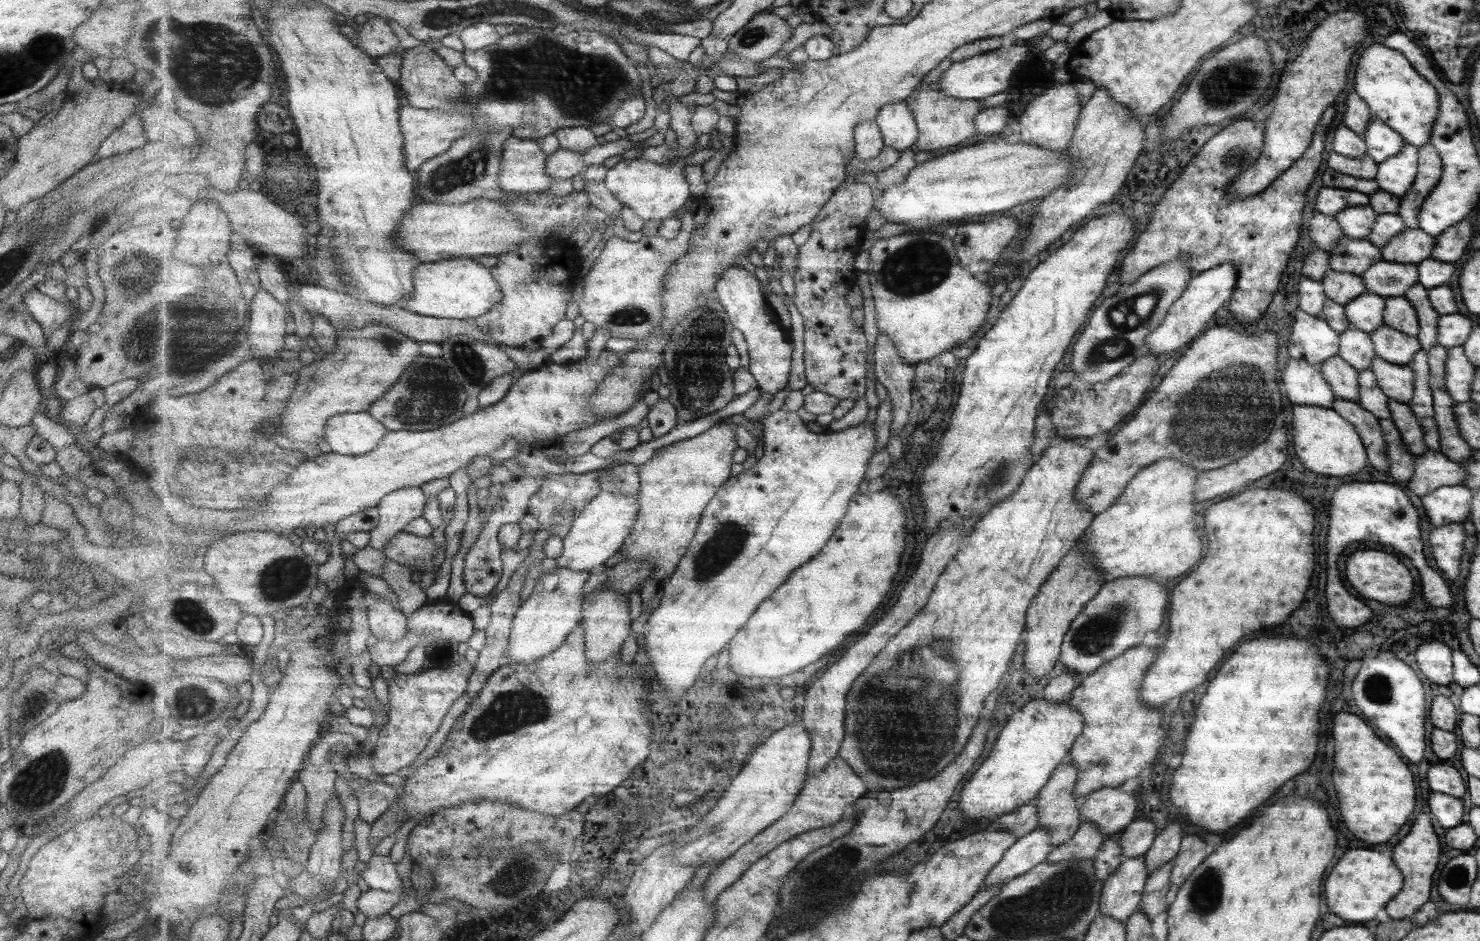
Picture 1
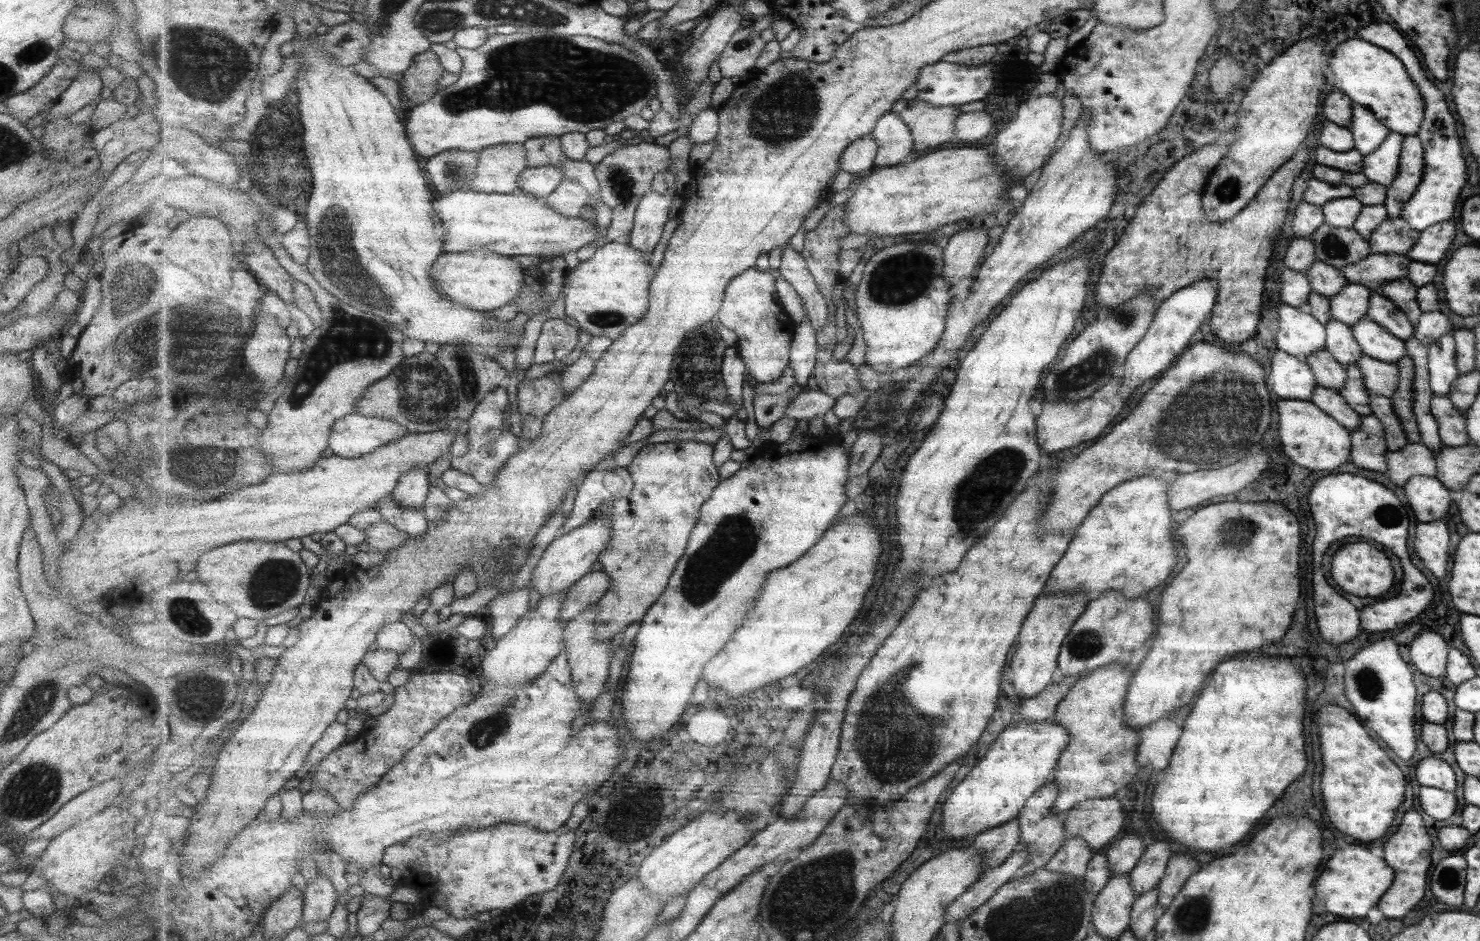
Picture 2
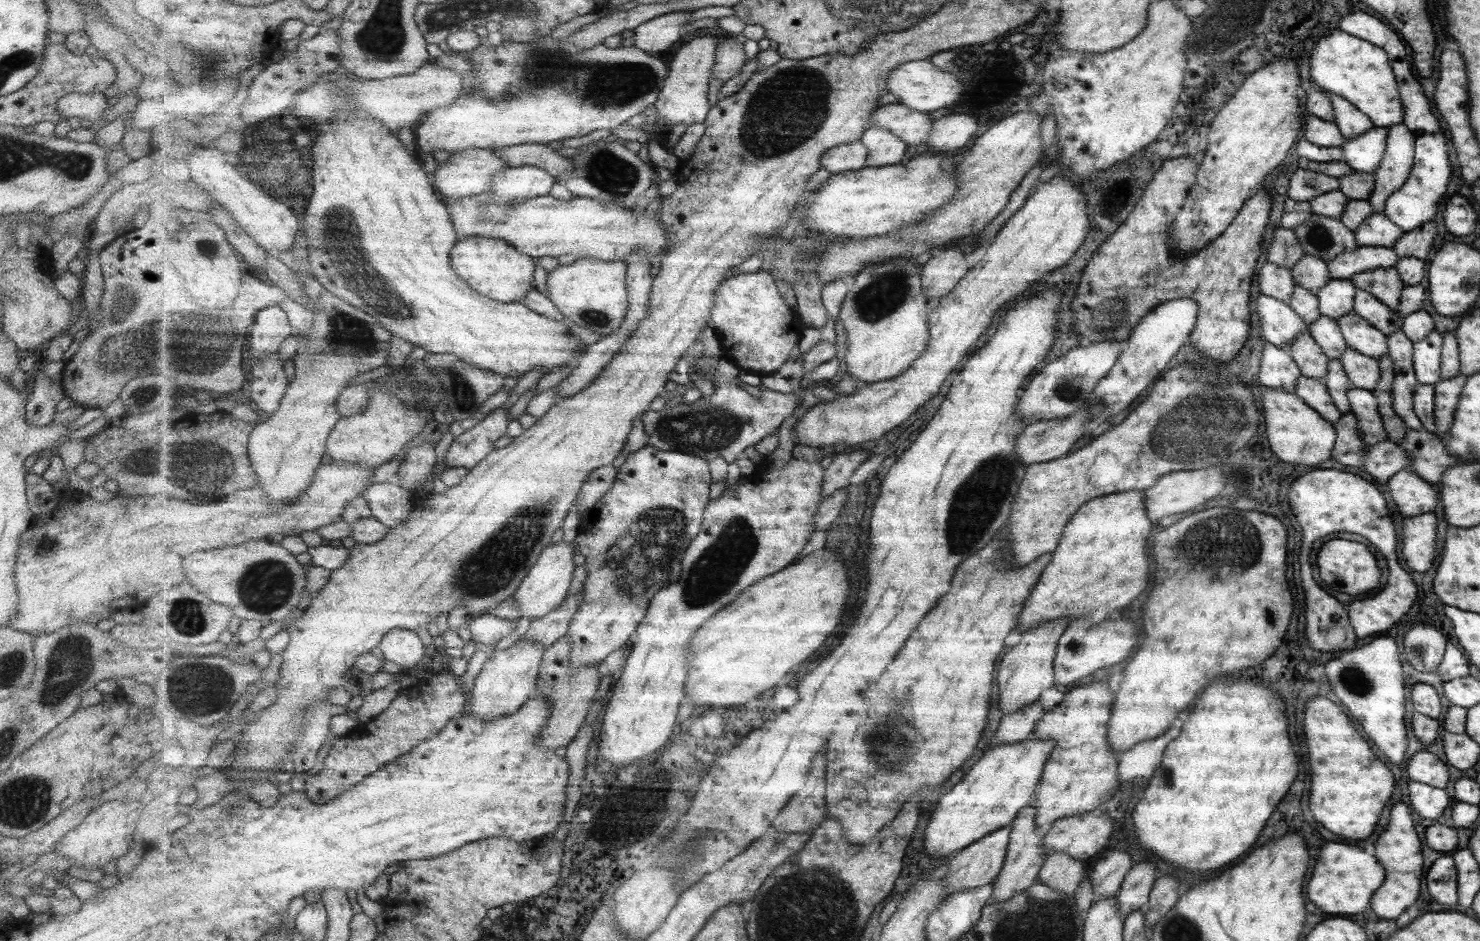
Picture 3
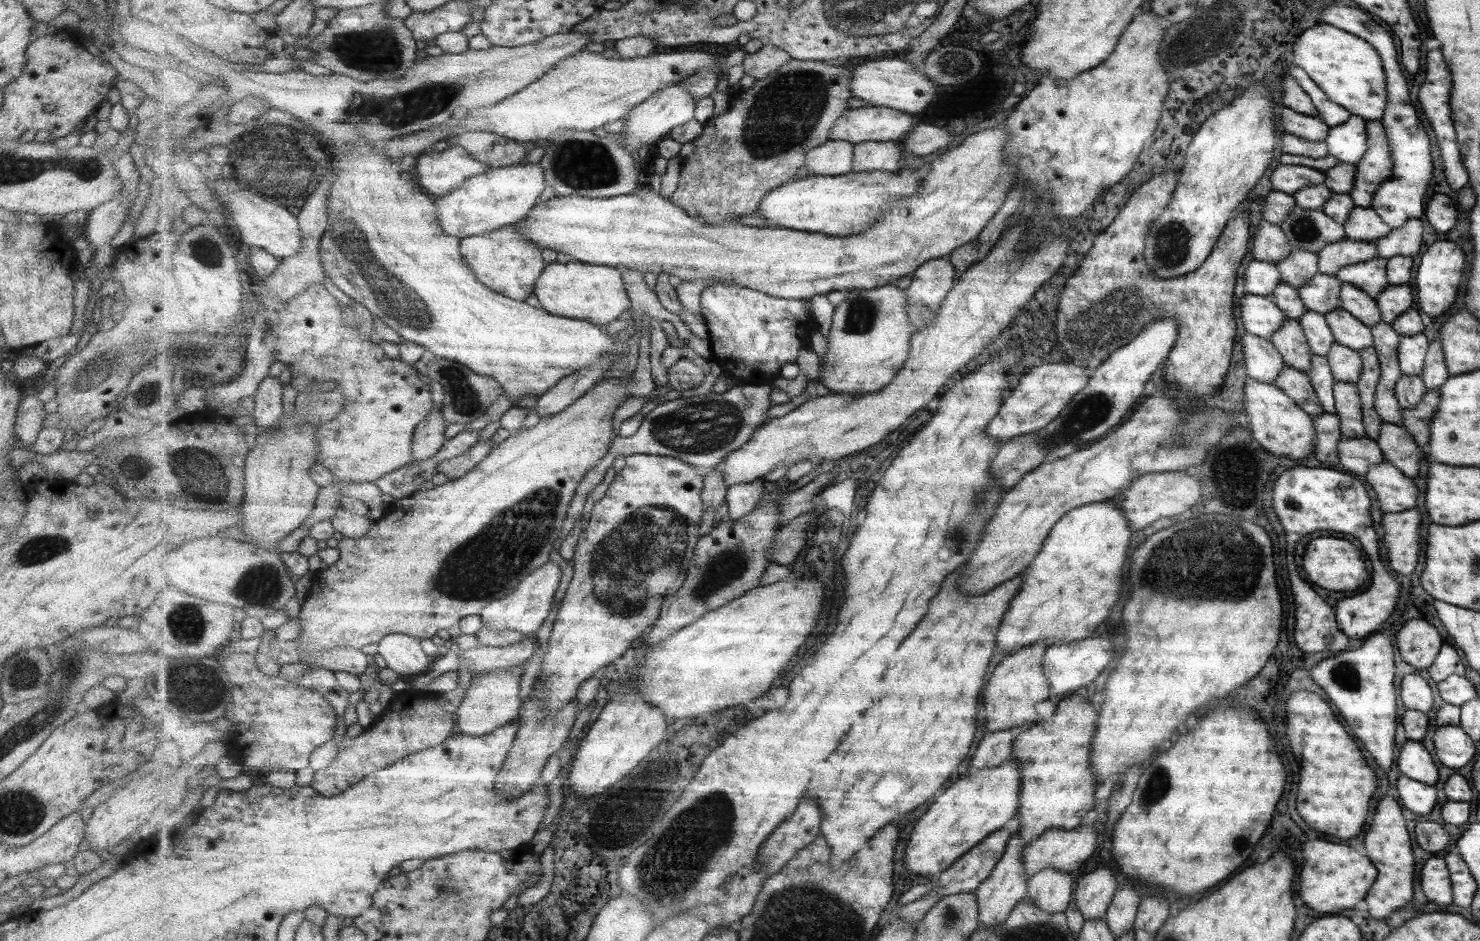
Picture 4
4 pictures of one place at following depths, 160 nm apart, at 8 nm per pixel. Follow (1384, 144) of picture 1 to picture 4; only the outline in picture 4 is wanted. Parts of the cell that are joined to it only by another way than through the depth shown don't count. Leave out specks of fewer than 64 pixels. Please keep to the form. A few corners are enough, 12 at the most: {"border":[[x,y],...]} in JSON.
{"border":[[1301,67],[1287,76],[1309,96],[1317,117],[1328,127],[1352,116],[1321,92]]}

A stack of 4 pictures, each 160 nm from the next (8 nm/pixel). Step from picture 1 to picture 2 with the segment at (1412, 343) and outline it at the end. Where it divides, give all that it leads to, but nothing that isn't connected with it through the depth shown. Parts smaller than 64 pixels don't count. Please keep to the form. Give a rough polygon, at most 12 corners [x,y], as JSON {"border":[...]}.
{"border":[[1364,317],[1350,329],[1363,354],[1395,363],[1406,343]]}

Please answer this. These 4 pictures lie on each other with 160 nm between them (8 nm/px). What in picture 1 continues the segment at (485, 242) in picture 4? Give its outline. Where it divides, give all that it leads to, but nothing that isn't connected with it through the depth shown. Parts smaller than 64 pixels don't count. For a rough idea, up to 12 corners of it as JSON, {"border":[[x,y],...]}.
{"border":[[490,261],[422,263],[400,305],[467,320],[502,301]]}

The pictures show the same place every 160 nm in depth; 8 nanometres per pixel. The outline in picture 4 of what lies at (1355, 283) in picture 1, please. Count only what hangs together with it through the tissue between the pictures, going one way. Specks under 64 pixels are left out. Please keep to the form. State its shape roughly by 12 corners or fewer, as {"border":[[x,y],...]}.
{"border":[[1293,249],[1275,266],[1297,289],[1318,273],[1318,255]]}

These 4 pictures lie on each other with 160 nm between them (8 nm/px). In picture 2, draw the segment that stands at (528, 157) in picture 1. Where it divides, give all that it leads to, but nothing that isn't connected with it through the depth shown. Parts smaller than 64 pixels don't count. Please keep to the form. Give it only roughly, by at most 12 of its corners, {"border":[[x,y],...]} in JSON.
{"border":[[524,143],[483,149],[469,189],[514,194],[530,167]]}

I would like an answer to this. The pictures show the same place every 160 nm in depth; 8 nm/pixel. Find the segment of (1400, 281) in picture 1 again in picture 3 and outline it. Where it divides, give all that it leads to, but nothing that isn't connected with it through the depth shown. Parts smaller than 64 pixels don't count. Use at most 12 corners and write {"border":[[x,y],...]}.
{"border":[[1356,246],[1327,262],[1331,279],[1391,268],[1393,249]]}

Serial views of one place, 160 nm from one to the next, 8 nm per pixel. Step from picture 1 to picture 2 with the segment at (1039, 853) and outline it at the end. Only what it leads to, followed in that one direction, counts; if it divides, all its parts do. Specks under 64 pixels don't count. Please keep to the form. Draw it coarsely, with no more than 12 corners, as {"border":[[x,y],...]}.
{"border":[[1016,848],[949,905],[947,921],[962,921],[1026,863]]}

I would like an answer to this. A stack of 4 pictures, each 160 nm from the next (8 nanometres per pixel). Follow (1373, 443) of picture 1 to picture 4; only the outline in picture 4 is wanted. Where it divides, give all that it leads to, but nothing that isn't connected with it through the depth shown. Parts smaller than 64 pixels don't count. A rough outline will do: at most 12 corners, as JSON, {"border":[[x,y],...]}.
{"border":[[1284,365],[1273,386],[1312,418],[1324,413],[1306,372]]}

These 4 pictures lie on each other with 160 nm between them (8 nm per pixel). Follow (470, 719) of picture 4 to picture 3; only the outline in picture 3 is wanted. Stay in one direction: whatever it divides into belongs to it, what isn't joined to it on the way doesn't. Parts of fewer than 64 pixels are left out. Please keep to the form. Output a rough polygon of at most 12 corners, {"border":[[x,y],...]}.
{"border":[[529,639],[492,653],[468,712],[515,714],[538,692],[546,648]]}

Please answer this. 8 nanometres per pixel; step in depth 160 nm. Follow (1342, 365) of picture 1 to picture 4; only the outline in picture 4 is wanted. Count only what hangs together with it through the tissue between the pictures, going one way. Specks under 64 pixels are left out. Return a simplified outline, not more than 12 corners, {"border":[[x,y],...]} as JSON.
{"border":[[1295,319],[1271,335],[1286,366],[1304,372],[1314,354]]}

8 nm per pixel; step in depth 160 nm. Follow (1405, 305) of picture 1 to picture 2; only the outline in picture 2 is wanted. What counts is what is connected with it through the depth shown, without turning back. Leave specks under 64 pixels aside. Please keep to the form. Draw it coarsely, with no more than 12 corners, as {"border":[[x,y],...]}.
{"border":[[1377,292],[1370,295],[1365,317],[1396,339],[1413,336],[1402,310]]}

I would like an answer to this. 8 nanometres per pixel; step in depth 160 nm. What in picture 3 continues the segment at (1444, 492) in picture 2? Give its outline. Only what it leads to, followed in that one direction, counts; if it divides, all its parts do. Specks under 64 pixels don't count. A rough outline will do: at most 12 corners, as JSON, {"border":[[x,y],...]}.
{"border":[[1400,470],[1385,485],[1402,518],[1433,513],[1437,488]]}

